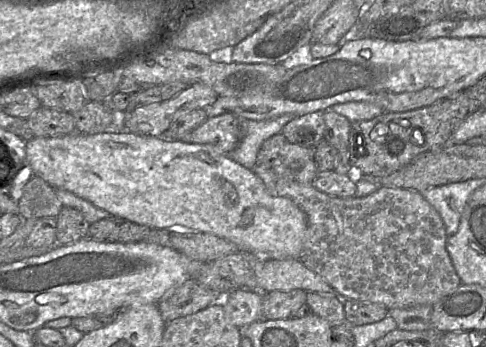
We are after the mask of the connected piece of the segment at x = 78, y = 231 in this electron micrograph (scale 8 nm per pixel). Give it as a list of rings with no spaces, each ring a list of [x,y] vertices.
[[[63,207],[56,221],[56,247],[72,244],[87,237],[89,223],[81,211]]]

